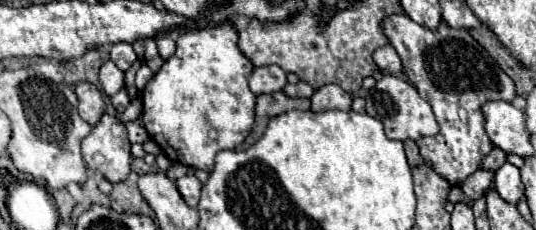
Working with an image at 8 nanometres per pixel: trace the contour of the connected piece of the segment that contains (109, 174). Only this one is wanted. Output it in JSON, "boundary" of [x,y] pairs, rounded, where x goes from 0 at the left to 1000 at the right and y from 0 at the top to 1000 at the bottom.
{"boundary":[[[192,500],[174,570],[151,613],[166,735],[192,752],[207,796],[233,787],[244,726],[244,622],[233,543],[215,500]]]}

